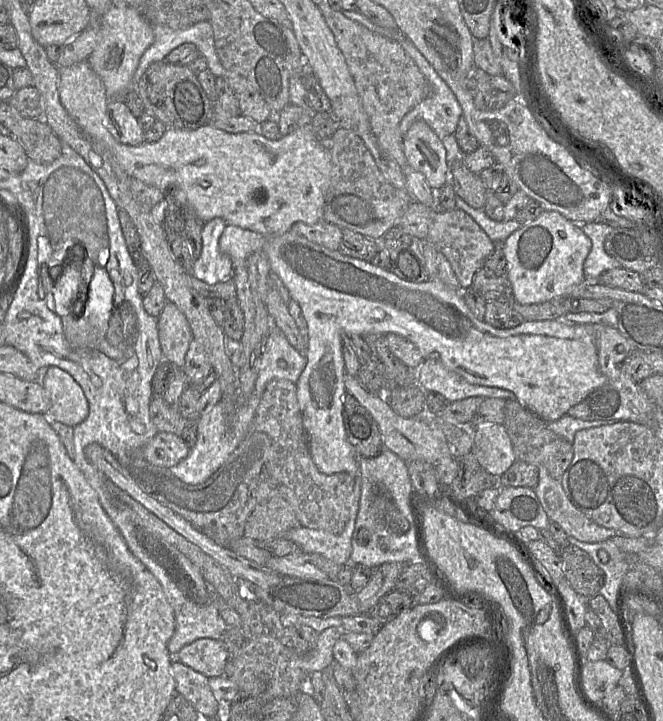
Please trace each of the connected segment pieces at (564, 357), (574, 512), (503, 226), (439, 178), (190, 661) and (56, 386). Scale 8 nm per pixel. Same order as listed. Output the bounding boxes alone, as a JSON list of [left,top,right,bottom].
[[219,225,606,476],[535,466,622,543],[456,195,521,243],[403,120,450,191],[175,638,228,678],[41,366,88,427]]

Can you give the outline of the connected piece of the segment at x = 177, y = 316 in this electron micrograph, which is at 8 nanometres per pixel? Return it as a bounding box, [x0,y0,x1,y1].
[157,301,194,368]

